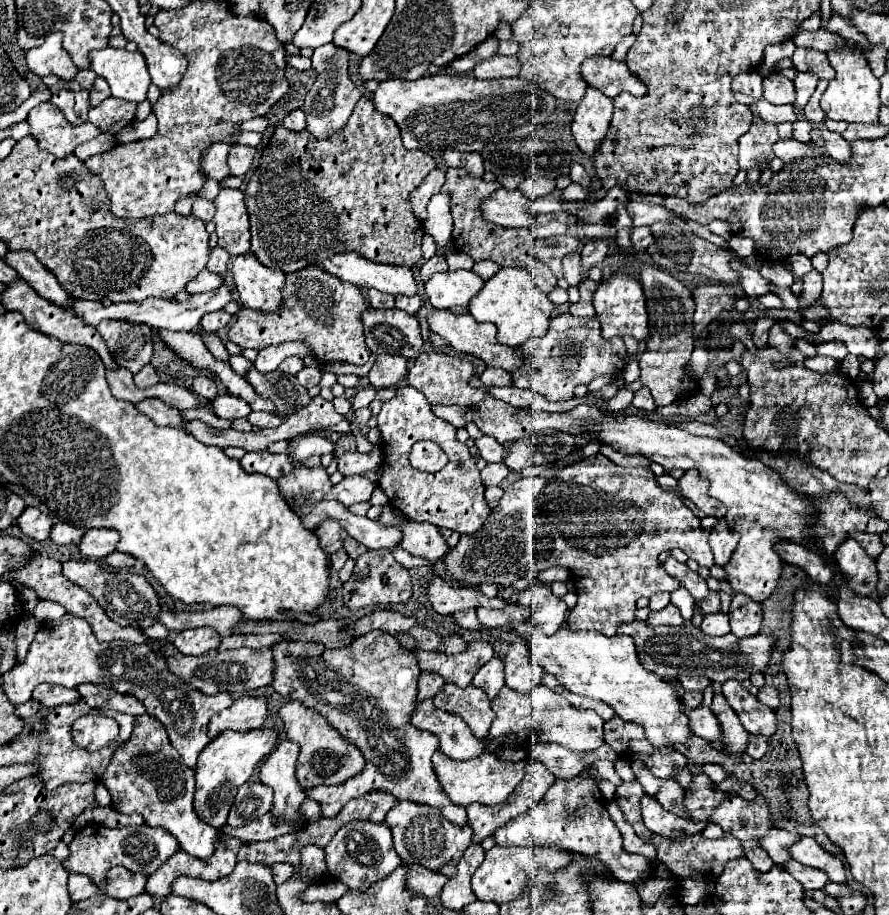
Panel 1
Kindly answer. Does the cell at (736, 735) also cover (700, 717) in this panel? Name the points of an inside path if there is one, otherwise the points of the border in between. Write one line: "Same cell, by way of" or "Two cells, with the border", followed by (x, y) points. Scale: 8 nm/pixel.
Two cells, with the border (711, 707), (713, 714), (717, 717), (717, 720), (721, 725), (721, 730), (723, 733), (723, 737), (721, 738), (719, 744)

